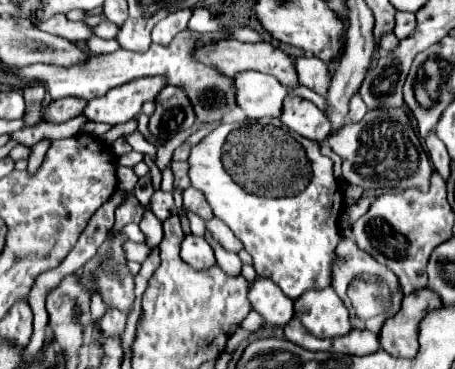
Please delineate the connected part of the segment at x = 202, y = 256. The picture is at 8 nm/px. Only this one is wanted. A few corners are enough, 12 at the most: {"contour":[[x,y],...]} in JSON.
{"contour":[[187,234],[181,242],[181,260],[195,270],[215,264],[203,236]]}

